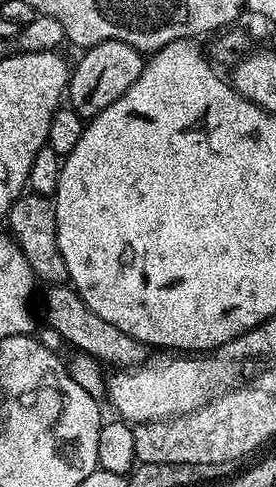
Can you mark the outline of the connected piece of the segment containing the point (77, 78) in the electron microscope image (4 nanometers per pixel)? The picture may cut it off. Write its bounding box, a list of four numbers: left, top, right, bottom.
[68,41,144,121]

